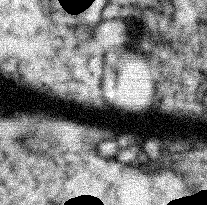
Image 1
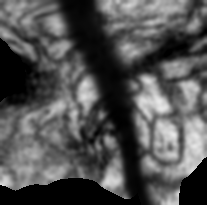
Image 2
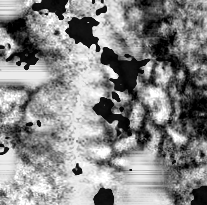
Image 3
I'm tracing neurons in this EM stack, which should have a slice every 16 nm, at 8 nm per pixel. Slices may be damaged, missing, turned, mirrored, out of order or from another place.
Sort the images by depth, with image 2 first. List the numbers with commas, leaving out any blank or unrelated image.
2, 3, 1

